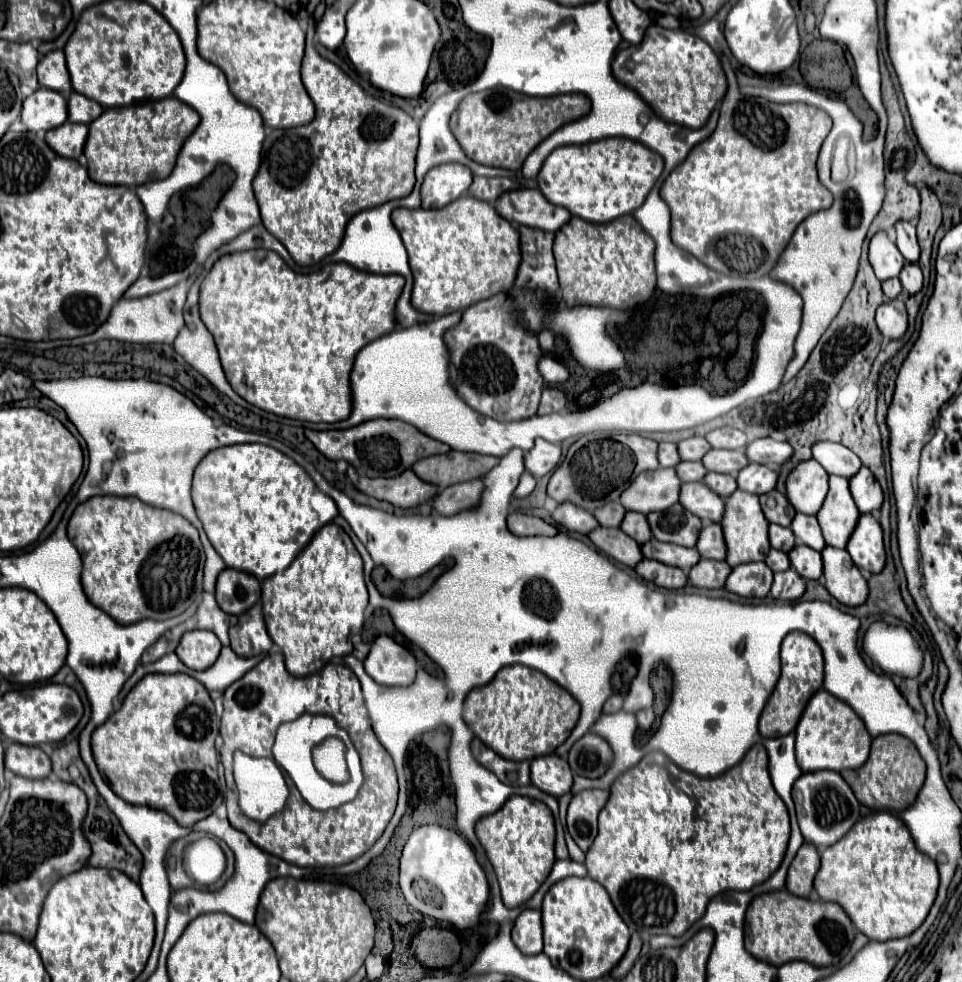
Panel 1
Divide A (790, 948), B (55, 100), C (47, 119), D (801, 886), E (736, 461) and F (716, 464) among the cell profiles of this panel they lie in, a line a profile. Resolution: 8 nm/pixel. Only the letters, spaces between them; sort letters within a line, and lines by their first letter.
A
B C
D
E F

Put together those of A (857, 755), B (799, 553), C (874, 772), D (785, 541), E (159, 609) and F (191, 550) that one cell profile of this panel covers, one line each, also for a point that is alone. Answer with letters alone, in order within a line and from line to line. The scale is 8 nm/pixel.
A
B
C
D
E F

